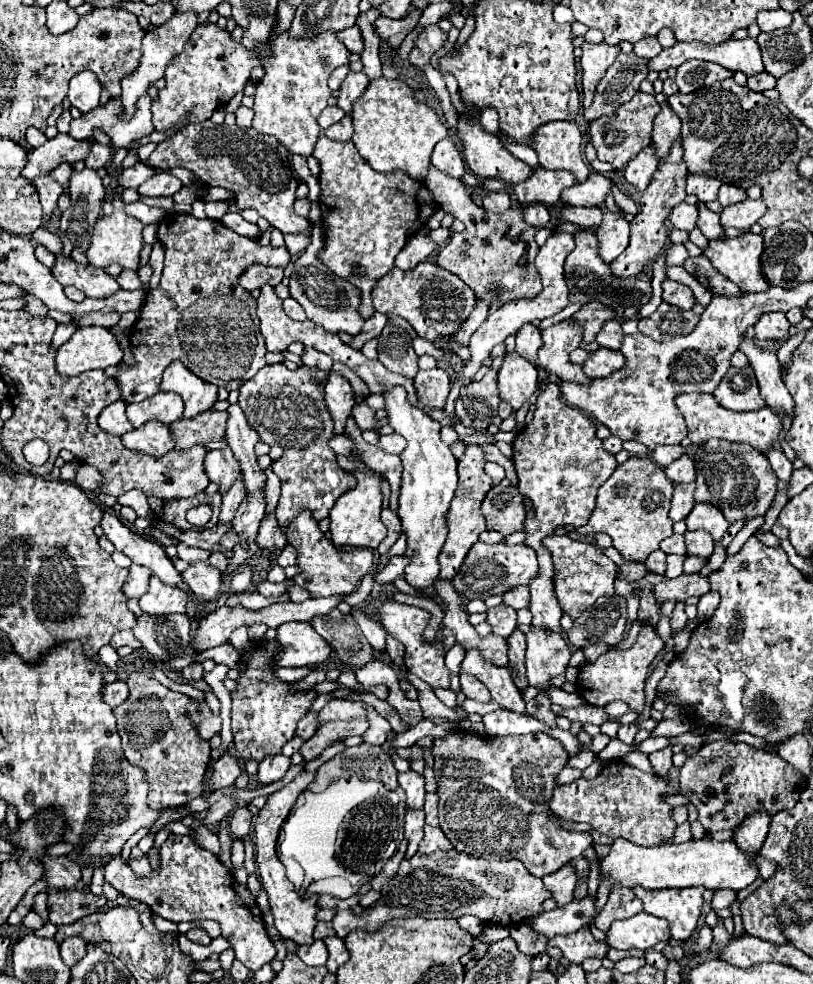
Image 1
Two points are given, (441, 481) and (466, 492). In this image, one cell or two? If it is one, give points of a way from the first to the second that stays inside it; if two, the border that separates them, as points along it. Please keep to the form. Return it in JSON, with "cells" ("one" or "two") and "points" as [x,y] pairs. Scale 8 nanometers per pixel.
{"cells":"two","points":[[439,567],[438,556],[448,533],[445,519],[446,512],[450,509],[458,483],[457,459]]}

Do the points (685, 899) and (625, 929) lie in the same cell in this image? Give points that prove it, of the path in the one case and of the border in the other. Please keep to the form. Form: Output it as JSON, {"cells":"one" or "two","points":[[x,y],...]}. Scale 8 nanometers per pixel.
{"cells":"two","points":[[641,908],[643,908],[646,912],[653,914],[654,916],[659,916],[660,918],[666,919],[667,923],[669,924],[669,933],[671,937]]}

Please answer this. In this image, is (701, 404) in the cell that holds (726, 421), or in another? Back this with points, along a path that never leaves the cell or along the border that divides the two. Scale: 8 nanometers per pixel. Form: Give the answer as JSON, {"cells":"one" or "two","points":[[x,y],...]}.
{"cells":"one","points":[[712,412]]}

